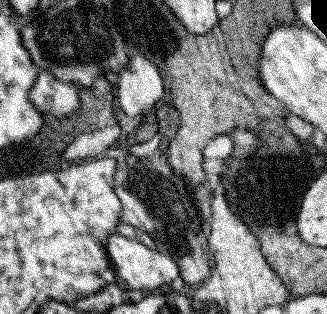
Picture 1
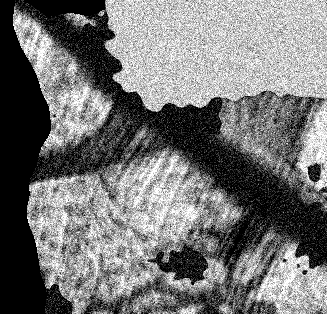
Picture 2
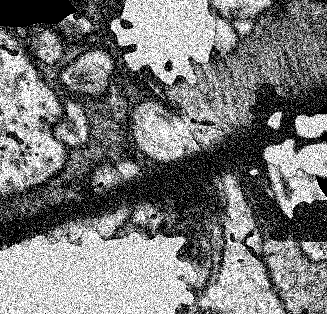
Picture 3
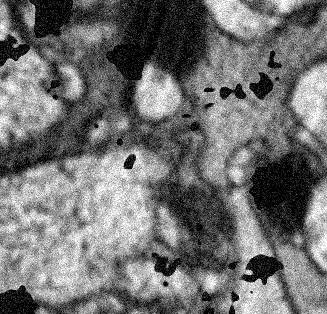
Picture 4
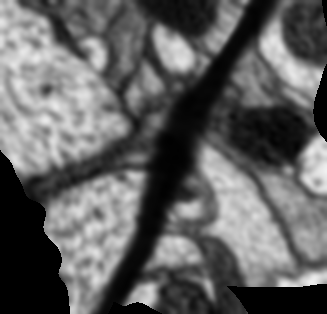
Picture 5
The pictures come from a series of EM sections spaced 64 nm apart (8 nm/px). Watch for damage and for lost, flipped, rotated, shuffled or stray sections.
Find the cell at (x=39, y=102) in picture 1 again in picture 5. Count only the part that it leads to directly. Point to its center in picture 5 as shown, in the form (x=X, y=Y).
(x=94, y=48)

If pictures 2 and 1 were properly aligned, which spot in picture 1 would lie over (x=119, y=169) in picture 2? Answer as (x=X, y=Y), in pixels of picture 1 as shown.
(x=67, y=168)

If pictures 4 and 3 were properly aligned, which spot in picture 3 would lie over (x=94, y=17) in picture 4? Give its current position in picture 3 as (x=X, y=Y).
(x=98, y=47)

